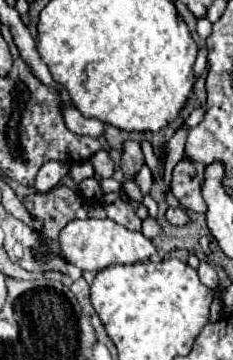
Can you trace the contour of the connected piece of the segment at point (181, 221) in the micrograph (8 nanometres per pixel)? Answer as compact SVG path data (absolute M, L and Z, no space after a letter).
M168 208L166 218L168 218L168 222L174 224L174 226L186 226L186 224L190 222L190 216L186 214L184 208Z

